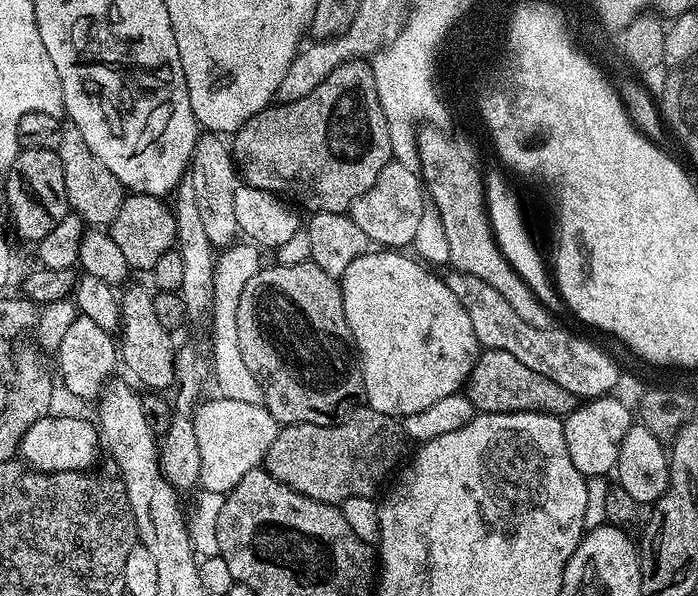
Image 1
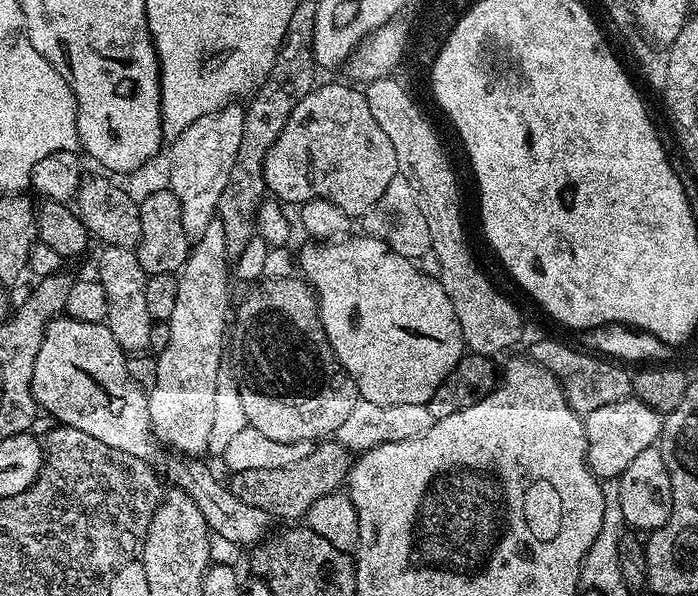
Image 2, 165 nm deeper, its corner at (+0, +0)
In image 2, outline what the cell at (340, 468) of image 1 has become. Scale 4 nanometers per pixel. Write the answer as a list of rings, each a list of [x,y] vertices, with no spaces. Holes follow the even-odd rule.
[[[320,446],[313,447],[306,458],[302,458],[298,466],[290,468],[271,468],[270,470],[242,470],[231,473],[227,486],[232,493],[246,506],[258,506],[258,510],[266,510],[274,518],[280,516],[284,522],[296,522],[318,502],[318,498],[326,495],[324,488],[324,452]]]

